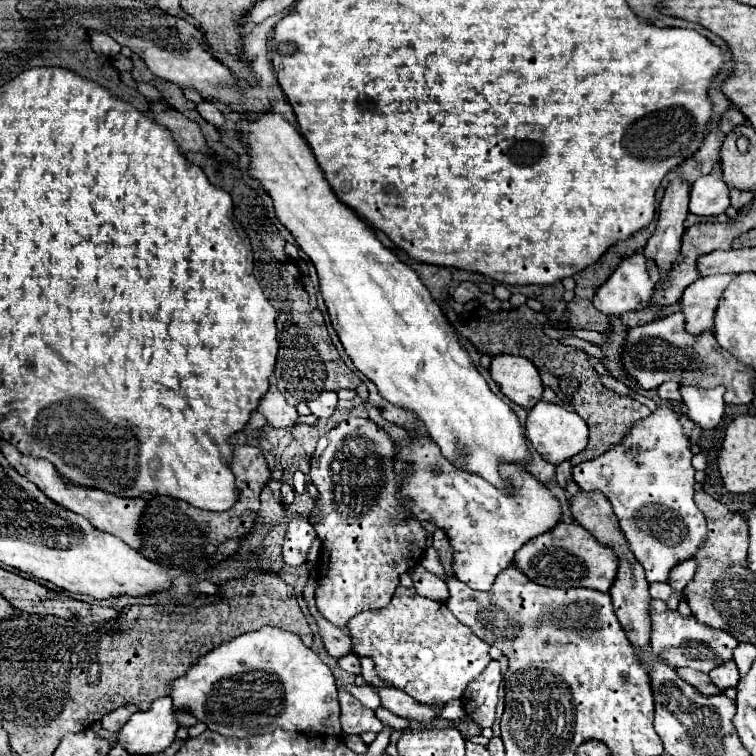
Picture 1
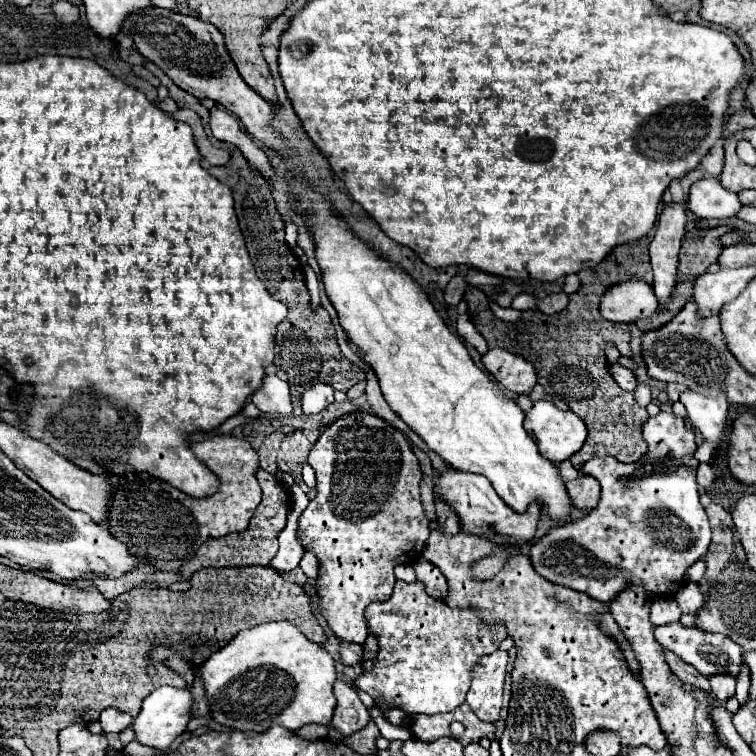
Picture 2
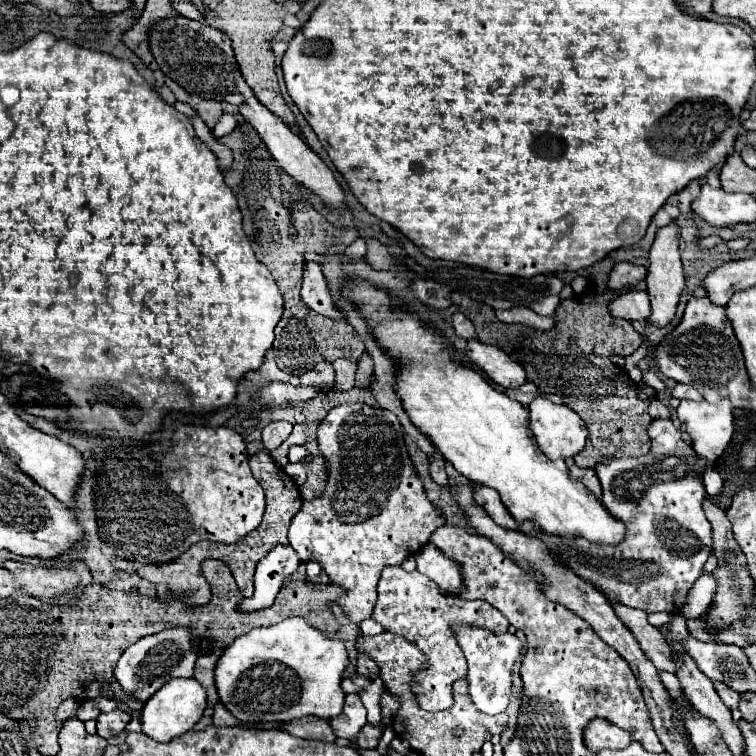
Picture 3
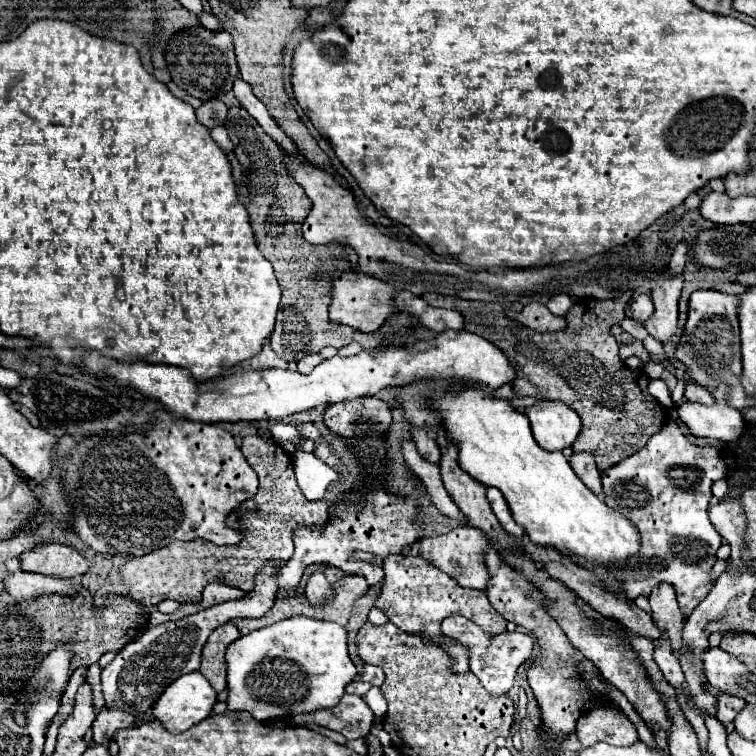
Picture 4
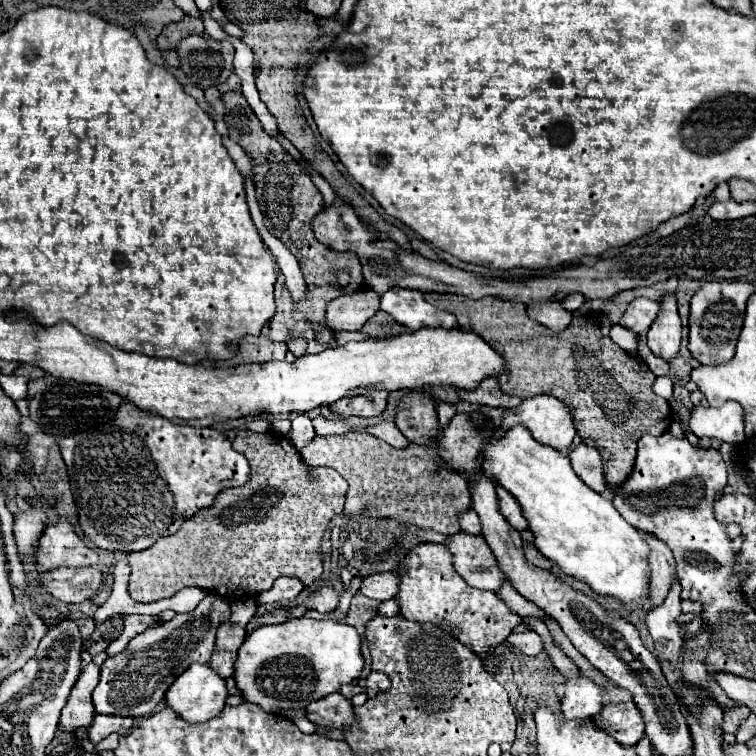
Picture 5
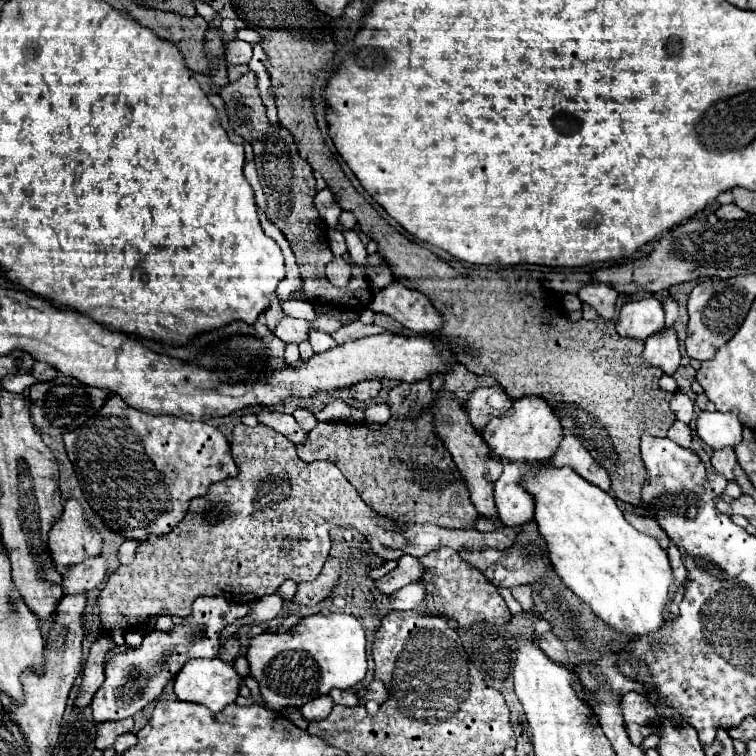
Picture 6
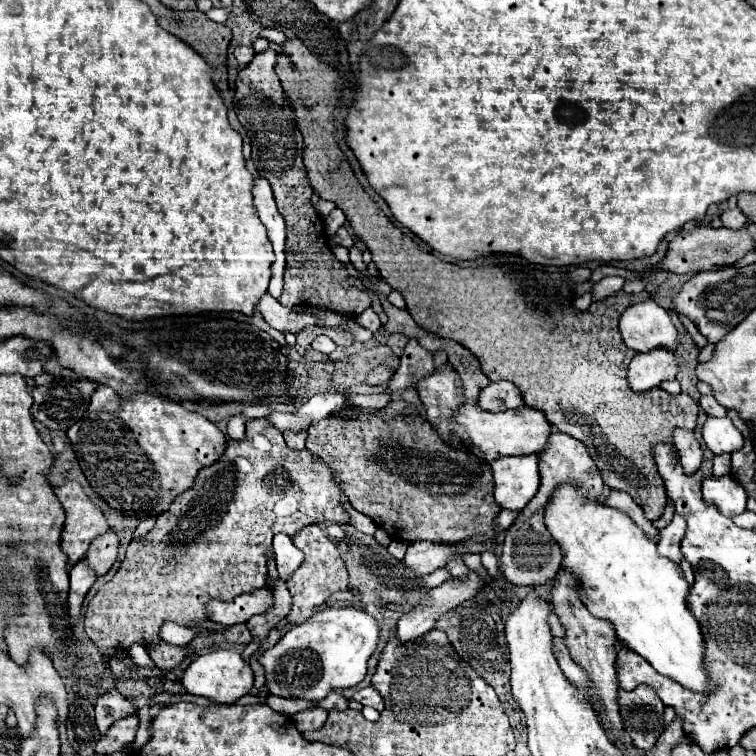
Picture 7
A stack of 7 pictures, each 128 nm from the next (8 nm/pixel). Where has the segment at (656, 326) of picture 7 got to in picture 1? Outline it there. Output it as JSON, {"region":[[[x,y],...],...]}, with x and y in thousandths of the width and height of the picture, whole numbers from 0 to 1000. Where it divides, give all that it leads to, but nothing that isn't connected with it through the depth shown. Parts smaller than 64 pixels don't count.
{"region":[[[844,331],[833,341],[825,341],[810,365],[788,384],[786,405],[802,418],[820,418],[860,402],[862,386],[865,373],[860,370],[852,333]]]}

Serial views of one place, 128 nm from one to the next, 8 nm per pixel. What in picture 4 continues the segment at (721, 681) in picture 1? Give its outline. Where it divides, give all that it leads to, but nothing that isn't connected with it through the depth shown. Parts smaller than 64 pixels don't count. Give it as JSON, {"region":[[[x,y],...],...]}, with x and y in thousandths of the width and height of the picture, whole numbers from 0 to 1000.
{"region":[[[950,918],[950,942],[947,942],[947,950],[955,955],[955,958],[966,958],[974,944],[984,937],[984,926],[979,926],[976,921],[963,921],[963,918]]]}

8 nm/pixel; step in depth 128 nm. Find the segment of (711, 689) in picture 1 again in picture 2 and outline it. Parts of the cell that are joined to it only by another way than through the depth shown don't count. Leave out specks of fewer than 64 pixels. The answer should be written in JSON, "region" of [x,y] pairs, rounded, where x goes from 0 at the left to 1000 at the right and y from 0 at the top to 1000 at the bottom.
{"region":[[[878,860],[878,865],[881,865],[881,876],[884,876],[886,886],[889,886],[905,905],[921,907],[921,910],[926,910],[926,913],[939,913],[937,897],[929,894],[921,884],[915,884],[915,881],[907,878],[907,876],[902,876],[902,873],[899,873],[894,865],[889,865],[889,862],[881,862],[881,860]]]}

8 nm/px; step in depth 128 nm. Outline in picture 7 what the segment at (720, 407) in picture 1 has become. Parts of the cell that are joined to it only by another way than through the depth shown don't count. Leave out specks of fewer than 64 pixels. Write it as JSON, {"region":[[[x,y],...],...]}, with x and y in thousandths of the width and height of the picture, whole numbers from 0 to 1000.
{"region":[[[963,550],[937,553],[929,563],[929,579],[944,601],[958,601],[958,598],[968,601],[968,598],[979,595],[984,587],[979,569],[968,561],[968,556]]]}

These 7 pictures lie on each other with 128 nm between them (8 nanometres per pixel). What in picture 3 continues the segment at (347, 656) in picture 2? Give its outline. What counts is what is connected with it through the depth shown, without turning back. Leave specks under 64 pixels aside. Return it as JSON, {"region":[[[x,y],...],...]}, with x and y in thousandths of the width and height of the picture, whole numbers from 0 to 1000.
{"region":[[[474,862],[474,873],[471,873],[471,889],[484,894],[484,897],[492,897],[497,889],[500,889],[500,881],[492,870],[487,870],[484,865]]]}

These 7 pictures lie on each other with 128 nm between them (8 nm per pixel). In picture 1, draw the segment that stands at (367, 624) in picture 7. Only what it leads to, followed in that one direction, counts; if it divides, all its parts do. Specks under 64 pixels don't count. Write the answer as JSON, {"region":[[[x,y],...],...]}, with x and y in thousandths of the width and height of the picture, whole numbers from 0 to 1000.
{"region":[[[360,828],[312,841],[312,847],[296,849],[294,854],[270,865],[259,878],[254,878],[246,894],[228,902],[222,921],[228,923],[230,939],[246,937],[246,942],[254,942],[262,955],[270,955],[275,960],[275,966],[294,974],[328,976],[362,968],[365,963],[384,968],[415,966],[429,974],[454,972],[447,952],[447,910],[442,905],[439,886],[410,857],[405,857],[394,841]]]}

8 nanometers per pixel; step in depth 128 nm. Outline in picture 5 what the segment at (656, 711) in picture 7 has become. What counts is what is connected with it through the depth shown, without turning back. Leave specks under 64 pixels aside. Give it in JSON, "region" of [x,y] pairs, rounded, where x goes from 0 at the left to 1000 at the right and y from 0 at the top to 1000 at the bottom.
{"region":[[[836,926],[825,931],[804,931],[794,947],[783,947],[783,955],[823,987],[839,987],[852,976],[852,952]]]}

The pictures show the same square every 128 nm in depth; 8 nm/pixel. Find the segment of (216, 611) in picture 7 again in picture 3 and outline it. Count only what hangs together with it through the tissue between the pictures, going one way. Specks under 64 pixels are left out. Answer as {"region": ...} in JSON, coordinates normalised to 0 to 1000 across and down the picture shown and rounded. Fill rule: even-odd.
{"region":[[[368,720],[365,725],[357,728],[352,738],[347,738],[339,749],[339,783],[333,791],[323,791],[317,804],[323,810],[333,807],[347,807],[354,804],[376,767],[392,757],[397,749],[397,738],[392,735],[389,725],[384,720]],[[222,831],[196,844],[185,844],[180,852],[175,852],[156,873],[151,894],[167,915],[180,921],[185,929],[193,929],[212,907],[222,905],[225,899],[254,897],[259,870],[262,868],[251,854],[251,833],[249,831]]]}

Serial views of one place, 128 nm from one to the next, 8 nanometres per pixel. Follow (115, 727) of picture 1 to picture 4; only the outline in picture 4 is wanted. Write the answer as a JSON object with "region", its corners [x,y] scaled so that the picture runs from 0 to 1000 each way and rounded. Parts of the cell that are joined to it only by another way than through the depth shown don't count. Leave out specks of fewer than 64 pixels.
{"region":[[[138,937],[135,942],[130,942],[124,958],[122,958],[122,968],[124,968],[124,981],[127,984],[146,984],[146,979],[151,976],[151,971],[161,963],[172,963],[177,955],[177,947],[172,942],[159,942],[159,939],[143,939]]]}

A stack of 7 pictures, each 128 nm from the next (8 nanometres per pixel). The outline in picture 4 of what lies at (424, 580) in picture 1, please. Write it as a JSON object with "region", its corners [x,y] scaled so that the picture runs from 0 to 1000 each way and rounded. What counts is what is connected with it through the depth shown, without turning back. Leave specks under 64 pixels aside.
{"region":[[[611,696],[587,709],[558,712],[556,714],[556,735],[561,741],[566,741],[574,751],[582,751],[587,759],[598,762],[611,778],[640,780],[646,772],[646,754],[643,754],[640,733],[638,733],[640,722],[648,722],[648,720],[635,701],[630,701],[624,696]]]}

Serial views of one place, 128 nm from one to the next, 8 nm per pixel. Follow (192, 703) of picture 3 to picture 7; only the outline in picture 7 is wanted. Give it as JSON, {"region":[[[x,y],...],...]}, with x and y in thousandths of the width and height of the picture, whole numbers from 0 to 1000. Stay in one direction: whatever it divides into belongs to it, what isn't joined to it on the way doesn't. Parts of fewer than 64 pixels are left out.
{"region":[[[280,860],[262,868],[243,889],[241,907],[249,918],[270,921],[286,931],[310,931],[315,923],[325,921],[336,907],[333,884],[320,873],[320,868],[310,860]]]}

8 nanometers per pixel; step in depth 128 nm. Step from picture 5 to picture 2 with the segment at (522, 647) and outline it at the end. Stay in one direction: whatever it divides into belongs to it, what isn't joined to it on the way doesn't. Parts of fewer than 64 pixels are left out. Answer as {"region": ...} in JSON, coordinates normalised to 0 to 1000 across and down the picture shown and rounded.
{"region":[[[659,860],[648,868],[640,868],[627,884],[624,907],[619,913],[616,929],[624,942],[640,955],[656,955],[661,947],[669,878],[672,865]]]}

